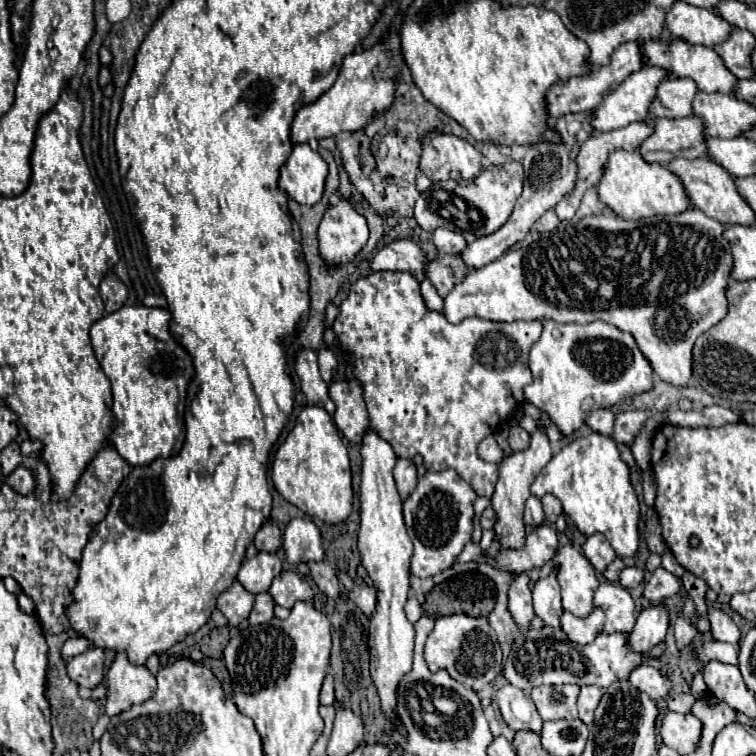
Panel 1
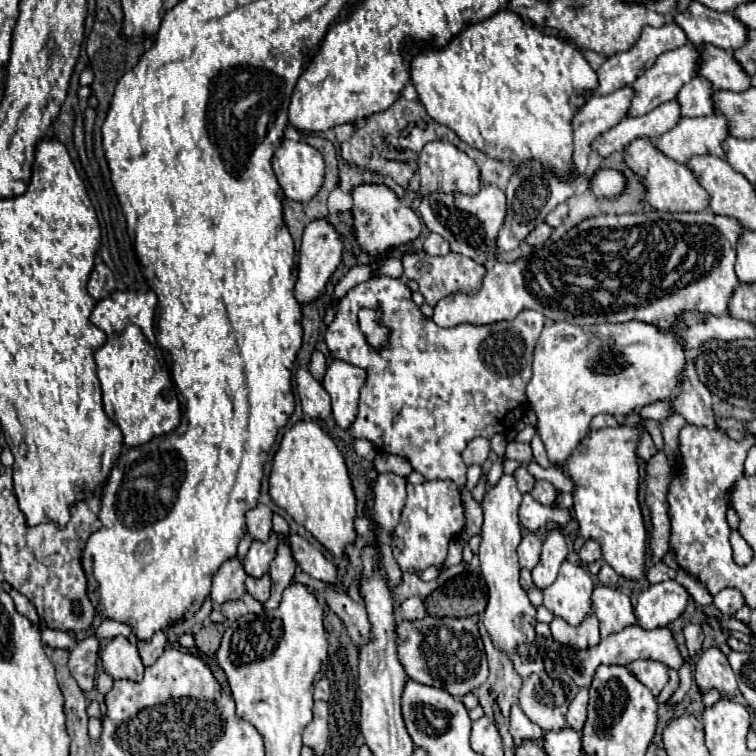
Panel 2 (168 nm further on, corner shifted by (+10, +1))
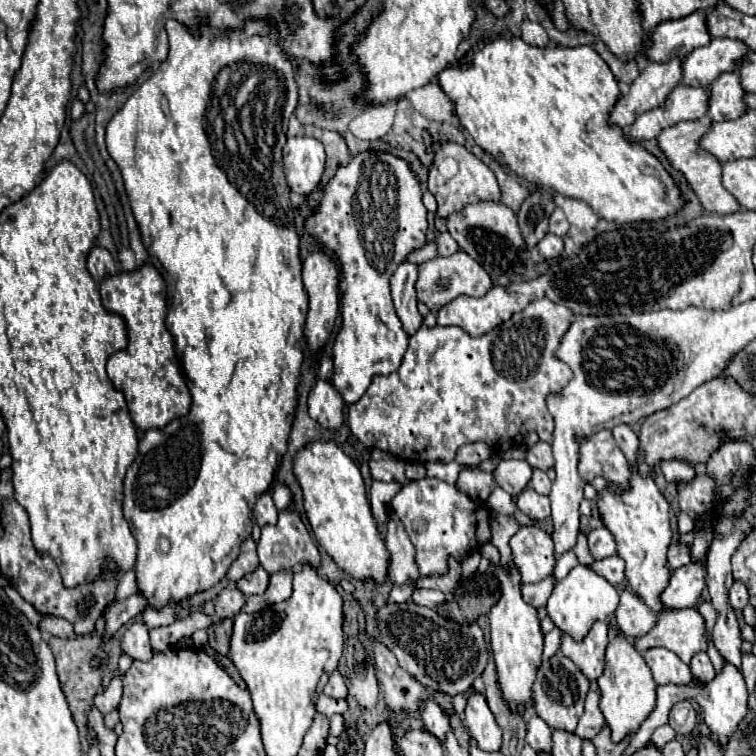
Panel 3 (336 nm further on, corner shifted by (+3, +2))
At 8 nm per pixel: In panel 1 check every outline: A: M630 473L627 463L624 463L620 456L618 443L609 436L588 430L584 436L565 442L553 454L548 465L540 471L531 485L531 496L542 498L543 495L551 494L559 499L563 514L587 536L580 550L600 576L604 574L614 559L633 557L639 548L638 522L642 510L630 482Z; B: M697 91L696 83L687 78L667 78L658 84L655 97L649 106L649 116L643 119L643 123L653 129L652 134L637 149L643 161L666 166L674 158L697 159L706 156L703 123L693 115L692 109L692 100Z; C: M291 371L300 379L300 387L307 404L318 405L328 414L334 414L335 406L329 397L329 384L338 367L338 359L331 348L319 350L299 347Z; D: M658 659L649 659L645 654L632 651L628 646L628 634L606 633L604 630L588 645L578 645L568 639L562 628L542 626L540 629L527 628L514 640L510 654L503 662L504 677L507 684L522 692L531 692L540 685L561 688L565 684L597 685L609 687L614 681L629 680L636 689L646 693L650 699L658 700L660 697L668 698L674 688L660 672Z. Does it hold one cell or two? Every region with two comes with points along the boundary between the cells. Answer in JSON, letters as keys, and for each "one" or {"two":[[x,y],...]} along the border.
{"A":{"two":[[587,536],[599,532],[609,543],[617,557]]},"B":{"two":[[649,114],[670,118],[692,114]]},"C":{"two":[[317,350],[316,361],[319,375],[328,384]]},"D":{"two":[[658,668],[651,664],[641,663],[629,673],[629,679]]}}

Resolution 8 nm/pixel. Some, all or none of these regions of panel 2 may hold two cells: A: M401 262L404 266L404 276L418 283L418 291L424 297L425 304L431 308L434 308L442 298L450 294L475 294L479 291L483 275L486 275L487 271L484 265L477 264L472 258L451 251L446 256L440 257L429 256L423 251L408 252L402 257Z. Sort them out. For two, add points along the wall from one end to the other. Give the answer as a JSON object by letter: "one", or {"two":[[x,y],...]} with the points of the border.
{"A":"one"}

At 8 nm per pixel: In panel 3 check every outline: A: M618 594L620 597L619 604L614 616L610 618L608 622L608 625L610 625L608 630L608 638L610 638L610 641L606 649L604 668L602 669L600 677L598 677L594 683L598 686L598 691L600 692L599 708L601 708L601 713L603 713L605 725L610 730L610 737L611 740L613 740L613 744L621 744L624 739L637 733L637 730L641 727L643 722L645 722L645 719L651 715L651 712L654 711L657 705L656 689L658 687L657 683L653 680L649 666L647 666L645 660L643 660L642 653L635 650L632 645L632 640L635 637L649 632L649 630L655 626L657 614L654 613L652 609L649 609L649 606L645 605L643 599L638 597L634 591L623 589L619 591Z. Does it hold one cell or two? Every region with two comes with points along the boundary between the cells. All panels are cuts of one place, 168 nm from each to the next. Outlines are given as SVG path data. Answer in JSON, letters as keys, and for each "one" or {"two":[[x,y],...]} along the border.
{"A":{"two":[[613,617],[616,629],[631,641]]}}

